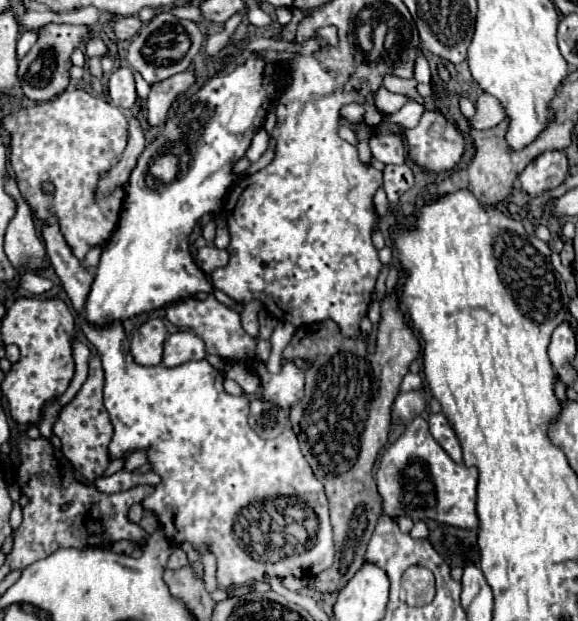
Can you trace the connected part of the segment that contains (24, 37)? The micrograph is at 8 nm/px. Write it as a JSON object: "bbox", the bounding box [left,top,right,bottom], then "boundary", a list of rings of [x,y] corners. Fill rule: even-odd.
{"bbox":[17,31,37,59],"boundary":[[[25,31],[25,33],[21,33],[21,37],[19,37],[19,41],[17,41],[17,57],[23,59],[25,53],[31,49],[31,45],[33,45],[35,41],[37,41],[37,33],[35,33],[35,31]]]}

